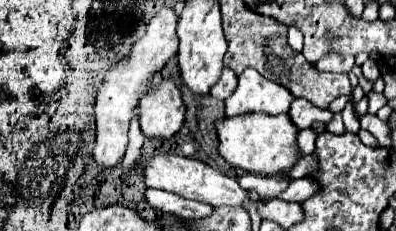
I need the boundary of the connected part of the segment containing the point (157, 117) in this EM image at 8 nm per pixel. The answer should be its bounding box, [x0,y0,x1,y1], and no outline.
[138,79,186,139]

